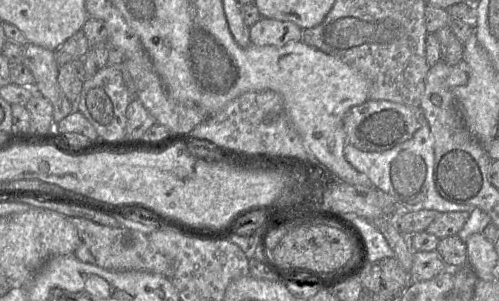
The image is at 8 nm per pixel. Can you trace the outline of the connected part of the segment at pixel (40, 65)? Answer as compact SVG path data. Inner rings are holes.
M28 43L25 46L23 64L32 72L37 91L51 102L54 124L59 123L74 111L73 103L65 96L58 84L59 67L55 51Z

